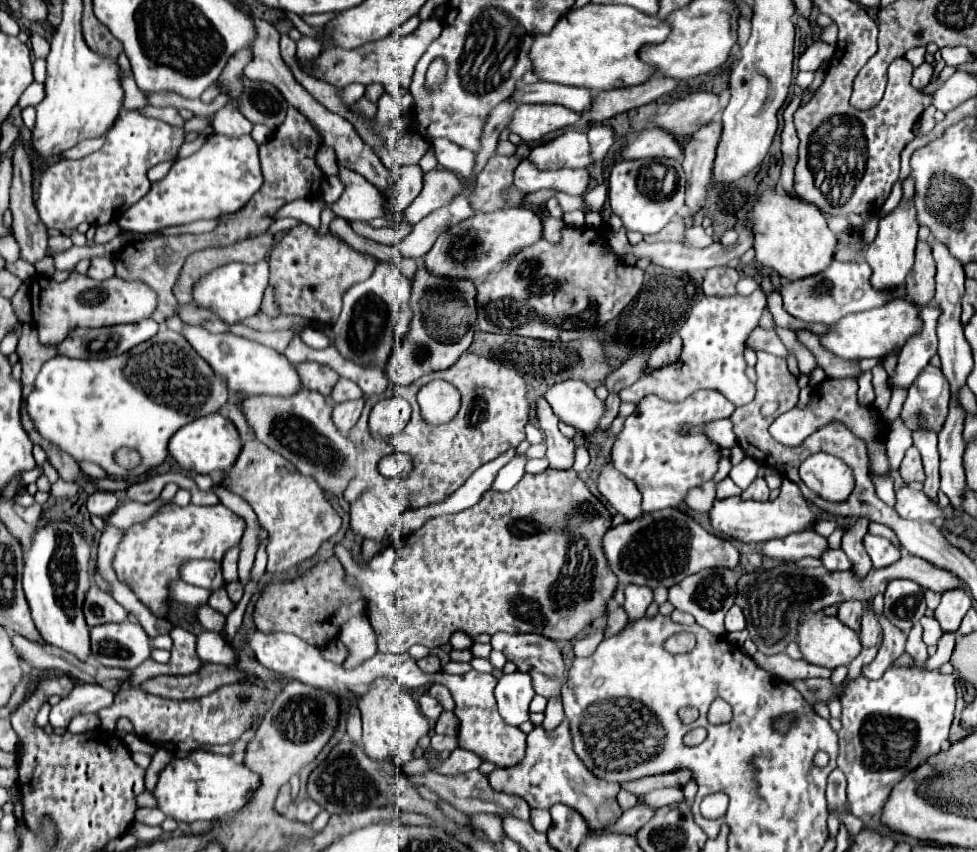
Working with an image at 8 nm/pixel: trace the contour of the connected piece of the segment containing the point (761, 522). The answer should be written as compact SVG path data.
M782 481L780 495L774 501L744 501L740 497L728 497L728 499L716 499L710 509L710 523L716 531L722 535L742 541L742 543L760 543L770 541L776 537L786 537L796 531L804 531L814 521L810 505L800 495L800 489L792 481Z

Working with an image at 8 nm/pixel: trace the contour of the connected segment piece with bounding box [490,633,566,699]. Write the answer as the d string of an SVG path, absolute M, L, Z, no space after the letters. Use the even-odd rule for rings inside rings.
M496 633L492 635L490 641L492 649L502 651L506 655L508 661L512 661L518 669L526 671L532 675L532 683L534 683L534 691L546 699L554 699L560 695L560 687L566 681L564 679L564 661L562 661L562 653L560 653L560 645L536 635L536 633L526 633L526 635L508 635L508 633Z

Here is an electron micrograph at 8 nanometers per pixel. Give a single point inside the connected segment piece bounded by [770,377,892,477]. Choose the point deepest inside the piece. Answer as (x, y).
(834, 399)

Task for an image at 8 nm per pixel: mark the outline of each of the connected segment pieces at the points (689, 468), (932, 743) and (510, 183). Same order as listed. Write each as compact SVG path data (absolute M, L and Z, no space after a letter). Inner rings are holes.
M702 389L684 401L670 403L658 397L644 397L636 411L626 419L624 429L618 433L618 439L612 447L612 461L614 467L636 483L638 491L642 493L642 509L644 513L660 511L666 507L682 505L682 497L686 497L686 489L698 487L710 481L718 469L718 445L706 441L702 433L682 435L678 433L678 425L694 423L702 425L702 421L714 421L722 417L730 417L736 407L730 405L726 397L718 391ZM626 449L642 449L634 459L626 459Z
M888 669L876 681L858 677L844 685L838 769L848 779L848 803L856 817L878 815L890 789L942 749L954 719L954 703L956 679L936 669Z
M492 155L476 177L476 187L468 197L472 209L490 213L506 207L522 207L526 193L514 187L514 169L518 163L518 157Z

